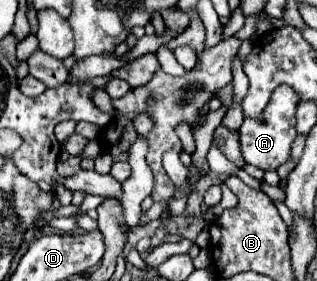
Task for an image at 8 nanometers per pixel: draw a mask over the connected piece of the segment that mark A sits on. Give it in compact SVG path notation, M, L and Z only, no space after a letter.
M281 85L279 89L275 89L275 93L273 93L273 97L263 113L265 115L263 123L255 121L255 119L243 121L239 133L241 133L241 151L243 151L245 163L261 167L263 171L271 171L289 159L291 143L297 137L297 133L295 133L295 109L297 109L295 93L291 93L291 89L287 89L287 85Z

